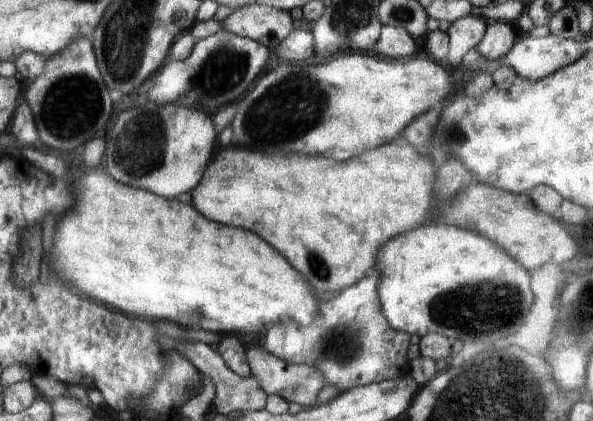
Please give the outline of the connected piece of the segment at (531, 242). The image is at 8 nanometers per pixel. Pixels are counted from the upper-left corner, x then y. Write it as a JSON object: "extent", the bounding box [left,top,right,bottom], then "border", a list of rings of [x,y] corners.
{"extent":[190,139,576,298],"border":[[[406,139],[362,152],[342,163],[294,152],[262,155],[238,147],[220,147],[219,151],[200,185],[190,190],[194,207],[198,207],[202,215],[210,215],[216,223],[250,229],[262,235],[266,243],[278,247],[278,251],[286,255],[288,263],[294,263],[296,271],[302,271],[317,295],[323,298],[364,278],[376,265],[378,253],[388,241],[428,224],[449,224],[475,231],[502,246],[526,270],[548,262],[565,264],[576,253],[576,245],[566,229],[558,221],[554,225],[554,219],[542,212],[528,193],[512,193],[478,181],[440,205],[435,198],[438,166],[435,158]]]}

